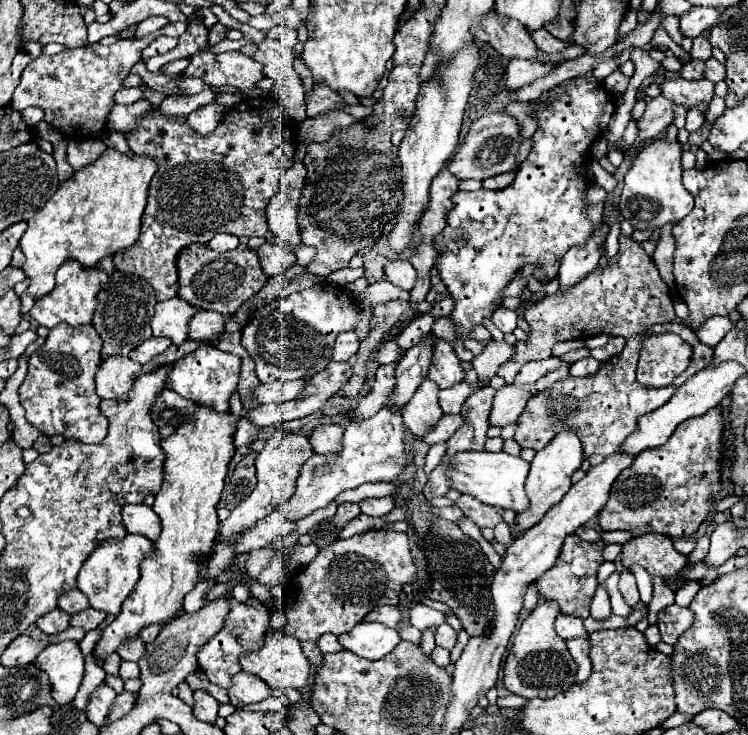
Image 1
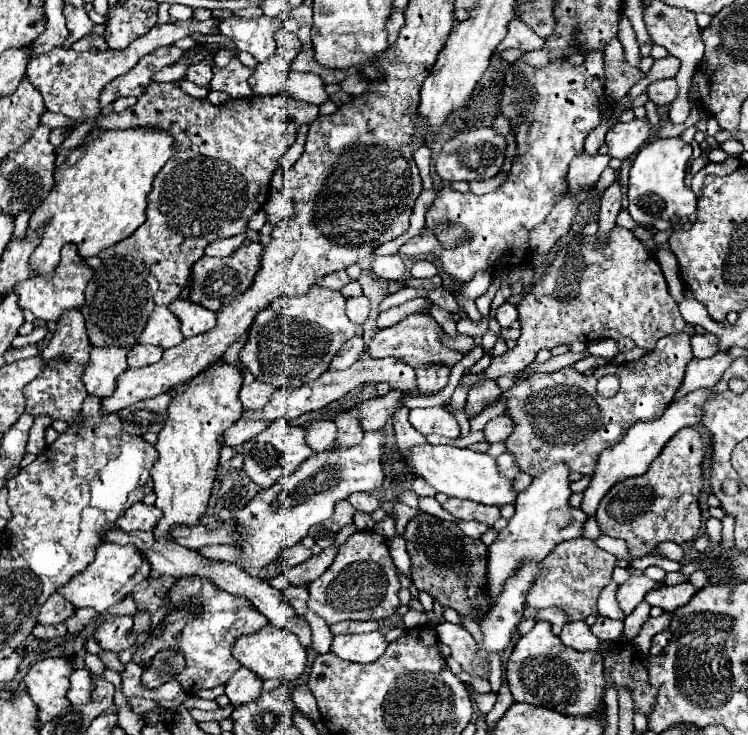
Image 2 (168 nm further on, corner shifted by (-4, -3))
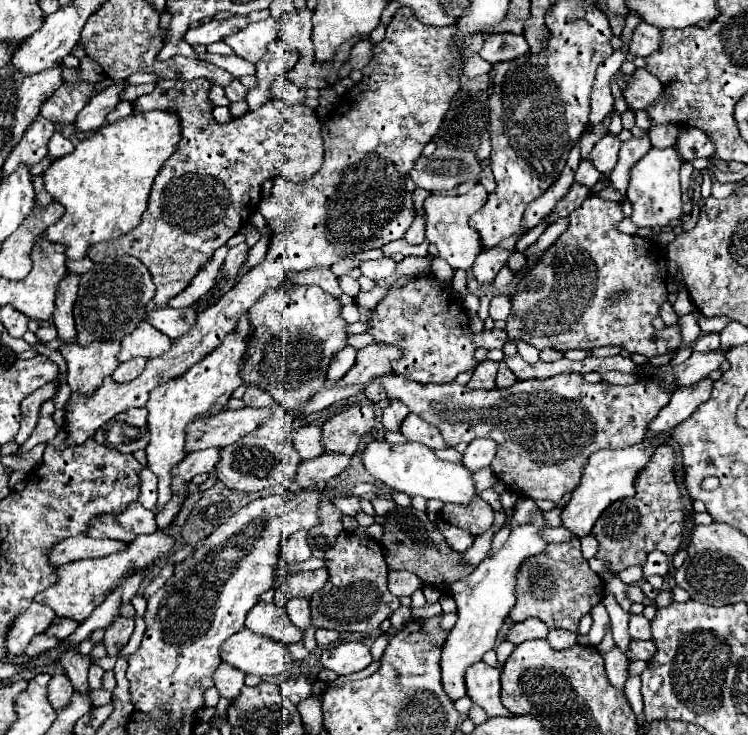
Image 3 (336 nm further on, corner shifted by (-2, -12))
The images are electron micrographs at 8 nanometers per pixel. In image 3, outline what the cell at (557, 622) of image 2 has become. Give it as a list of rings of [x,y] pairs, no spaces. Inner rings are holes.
[[[529,618],[529,620],[519,622],[513,628],[509,628],[507,640],[515,642],[515,644],[521,644],[521,642],[531,640],[531,638],[547,638],[547,634],[549,634],[549,626],[543,620]]]

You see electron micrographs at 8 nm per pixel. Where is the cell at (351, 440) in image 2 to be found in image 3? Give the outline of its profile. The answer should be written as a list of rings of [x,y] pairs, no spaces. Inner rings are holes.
[[[339,452],[323,454],[313,460],[305,460],[301,468],[297,470],[297,486],[299,488],[311,488],[315,484],[325,484],[331,478],[339,476],[345,466],[349,466],[351,456],[341,456]]]

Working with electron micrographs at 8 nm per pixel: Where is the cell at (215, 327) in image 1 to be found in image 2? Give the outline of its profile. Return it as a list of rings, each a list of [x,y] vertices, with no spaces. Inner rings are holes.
[[[177,299],[175,303],[169,305],[169,309],[179,319],[181,333],[185,337],[201,335],[215,327],[215,313],[205,307],[199,307],[197,303],[191,303],[189,299]]]

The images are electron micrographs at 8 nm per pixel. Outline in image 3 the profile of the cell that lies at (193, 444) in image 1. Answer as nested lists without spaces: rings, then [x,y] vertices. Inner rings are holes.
[[[231,332],[223,340],[221,348],[213,350],[209,356],[197,362],[189,372],[185,372],[185,376],[171,380],[169,384],[161,384],[161,388],[155,388],[151,392],[149,402],[145,406],[149,410],[147,422],[149,422],[151,440],[145,452],[147,452],[147,468],[159,478],[157,512],[165,508],[165,504],[175,496],[175,492],[171,490],[173,468],[189,454],[185,448],[185,442],[187,442],[185,428],[195,420],[203,420],[207,416],[213,416],[225,410],[225,404],[231,398],[233,390],[243,384],[239,376],[239,362],[245,350],[247,350],[247,338],[239,338],[235,332]]]

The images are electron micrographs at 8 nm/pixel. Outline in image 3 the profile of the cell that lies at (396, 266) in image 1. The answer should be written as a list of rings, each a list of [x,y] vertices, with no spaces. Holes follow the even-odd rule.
[[[379,258],[379,260],[367,260],[361,262],[361,274],[371,278],[371,280],[383,280],[389,278],[395,272],[395,262],[391,258]]]

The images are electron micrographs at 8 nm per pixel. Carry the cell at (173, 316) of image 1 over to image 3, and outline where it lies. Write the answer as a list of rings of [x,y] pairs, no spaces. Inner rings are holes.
[[[147,320],[141,322],[125,340],[121,342],[119,362],[127,362],[131,358],[143,356],[143,358],[155,358],[171,350],[171,338],[159,332],[155,326],[151,326]]]

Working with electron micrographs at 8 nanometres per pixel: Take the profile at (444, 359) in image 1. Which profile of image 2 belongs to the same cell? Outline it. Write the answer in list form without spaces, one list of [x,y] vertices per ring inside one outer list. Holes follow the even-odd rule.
[[[413,313],[409,317],[405,317],[403,321],[399,321],[393,327],[387,327],[383,331],[379,331],[369,347],[367,347],[367,355],[381,359],[381,357],[395,357],[411,367],[421,367],[421,365],[429,365],[429,363],[447,363],[447,365],[455,365],[457,361],[463,359],[463,355],[445,349],[439,343],[439,333],[441,333],[441,325],[437,325],[437,321],[431,315],[423,315],[423,313]]]

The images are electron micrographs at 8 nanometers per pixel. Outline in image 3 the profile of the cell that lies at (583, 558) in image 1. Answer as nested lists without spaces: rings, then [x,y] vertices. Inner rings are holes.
[[[579,540],[549,544],[549,552],[545,552],[545,556],[533,556],[533,560],[527,560],[525,568],[521,568],[521,580],[517,582],[517,604],[509,618],[513,622],[523,622],[525,618],[535,616],[545,620],[549,628],[565,628],[575,632],[579,620],[603,600],[603,594],[605,584],[583,558]]]

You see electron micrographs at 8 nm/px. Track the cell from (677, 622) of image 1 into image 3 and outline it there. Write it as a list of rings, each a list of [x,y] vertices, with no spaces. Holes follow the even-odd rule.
[[[631,640],[631,646],[629,646],[631,660],[649,660],[649,658],[653,658],[655,652],[657,652],[657,646],[653,644],[653,640],[649,640],[649,642]]]

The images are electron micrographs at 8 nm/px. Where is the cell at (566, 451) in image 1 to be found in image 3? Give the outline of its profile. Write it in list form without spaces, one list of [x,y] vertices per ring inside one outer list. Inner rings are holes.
[[[535,508],[531,512],[531,520],[525,524],[519,524],[511,528],[511,534],[503,548],[495,552],[493,556],[487,556],[473,574],[469,574],[465,580],[459,580],[451,588],[451,596],[457,604],[457,624],[453,626],[449,638],[443,644],[441,654],[441,672],[443,672],[443,688],[449,692],[453,700],[465,696],[465,680],[463,672],[469,664],[475,664],[481,660],[481,656],[495,648],[497,632],[501,630],[505,618],[509,616],[511,608],[515,606],[515,586],[517,586],[517,574],[521,570],[521,564],[537,554],[543,554],[547,548],[547,542],[541,538],[541,530],[547,528],[547,522],[543,518],[543,510]]]

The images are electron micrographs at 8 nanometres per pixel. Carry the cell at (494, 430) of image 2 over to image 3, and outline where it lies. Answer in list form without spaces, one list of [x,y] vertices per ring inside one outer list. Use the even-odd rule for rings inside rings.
[[[477,438],[469,444],[469,448],[463,452],[463,464],[469,470],[479,470],[483,466],[489,466],[493,456],[497,452],[497,444],[491,438]]]

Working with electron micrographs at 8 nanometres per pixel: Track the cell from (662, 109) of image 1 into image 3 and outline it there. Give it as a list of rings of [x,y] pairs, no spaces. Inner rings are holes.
[[[607,134],[603,136],[595,148],[591,150],[589,154],[589,160],[595,164],[595,168],[601,172],[601,174],[609,174],[613,170],[613,166],[617,164],[617,154],[621,150],[621,140],[613,134]]]

